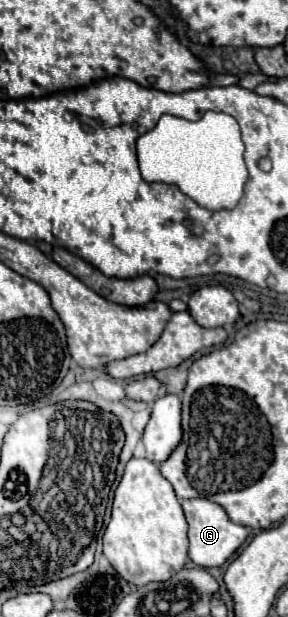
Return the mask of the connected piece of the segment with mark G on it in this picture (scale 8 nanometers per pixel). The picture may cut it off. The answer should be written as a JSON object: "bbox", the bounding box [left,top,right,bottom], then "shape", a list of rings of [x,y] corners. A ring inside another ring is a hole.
{"bbox":[183,499,249,567],"shape":[[[185,499],[183,511],[189,523],[189,557],[199,567],[221,567],[247,539],[249,529],[245,525],[233,523],[221,505],[207,499]]]}

